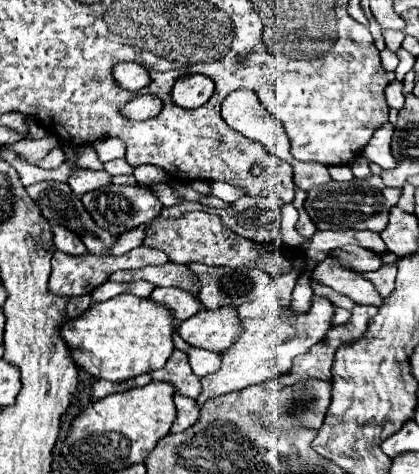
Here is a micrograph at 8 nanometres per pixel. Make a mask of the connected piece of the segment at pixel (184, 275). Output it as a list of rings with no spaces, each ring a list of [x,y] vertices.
[[[167,262],[165,266],[147,266],[147,268],[139,268],[139,270],[115,272],[113,276],[109,276],[109,280],[113,280],[113,282],[145,280],[145,282],[151,282],[153,286],[177,286],[191,294],[199,292],[197,276],[193,272],[189,272],[187,266],[173,264],[173,262]]]

